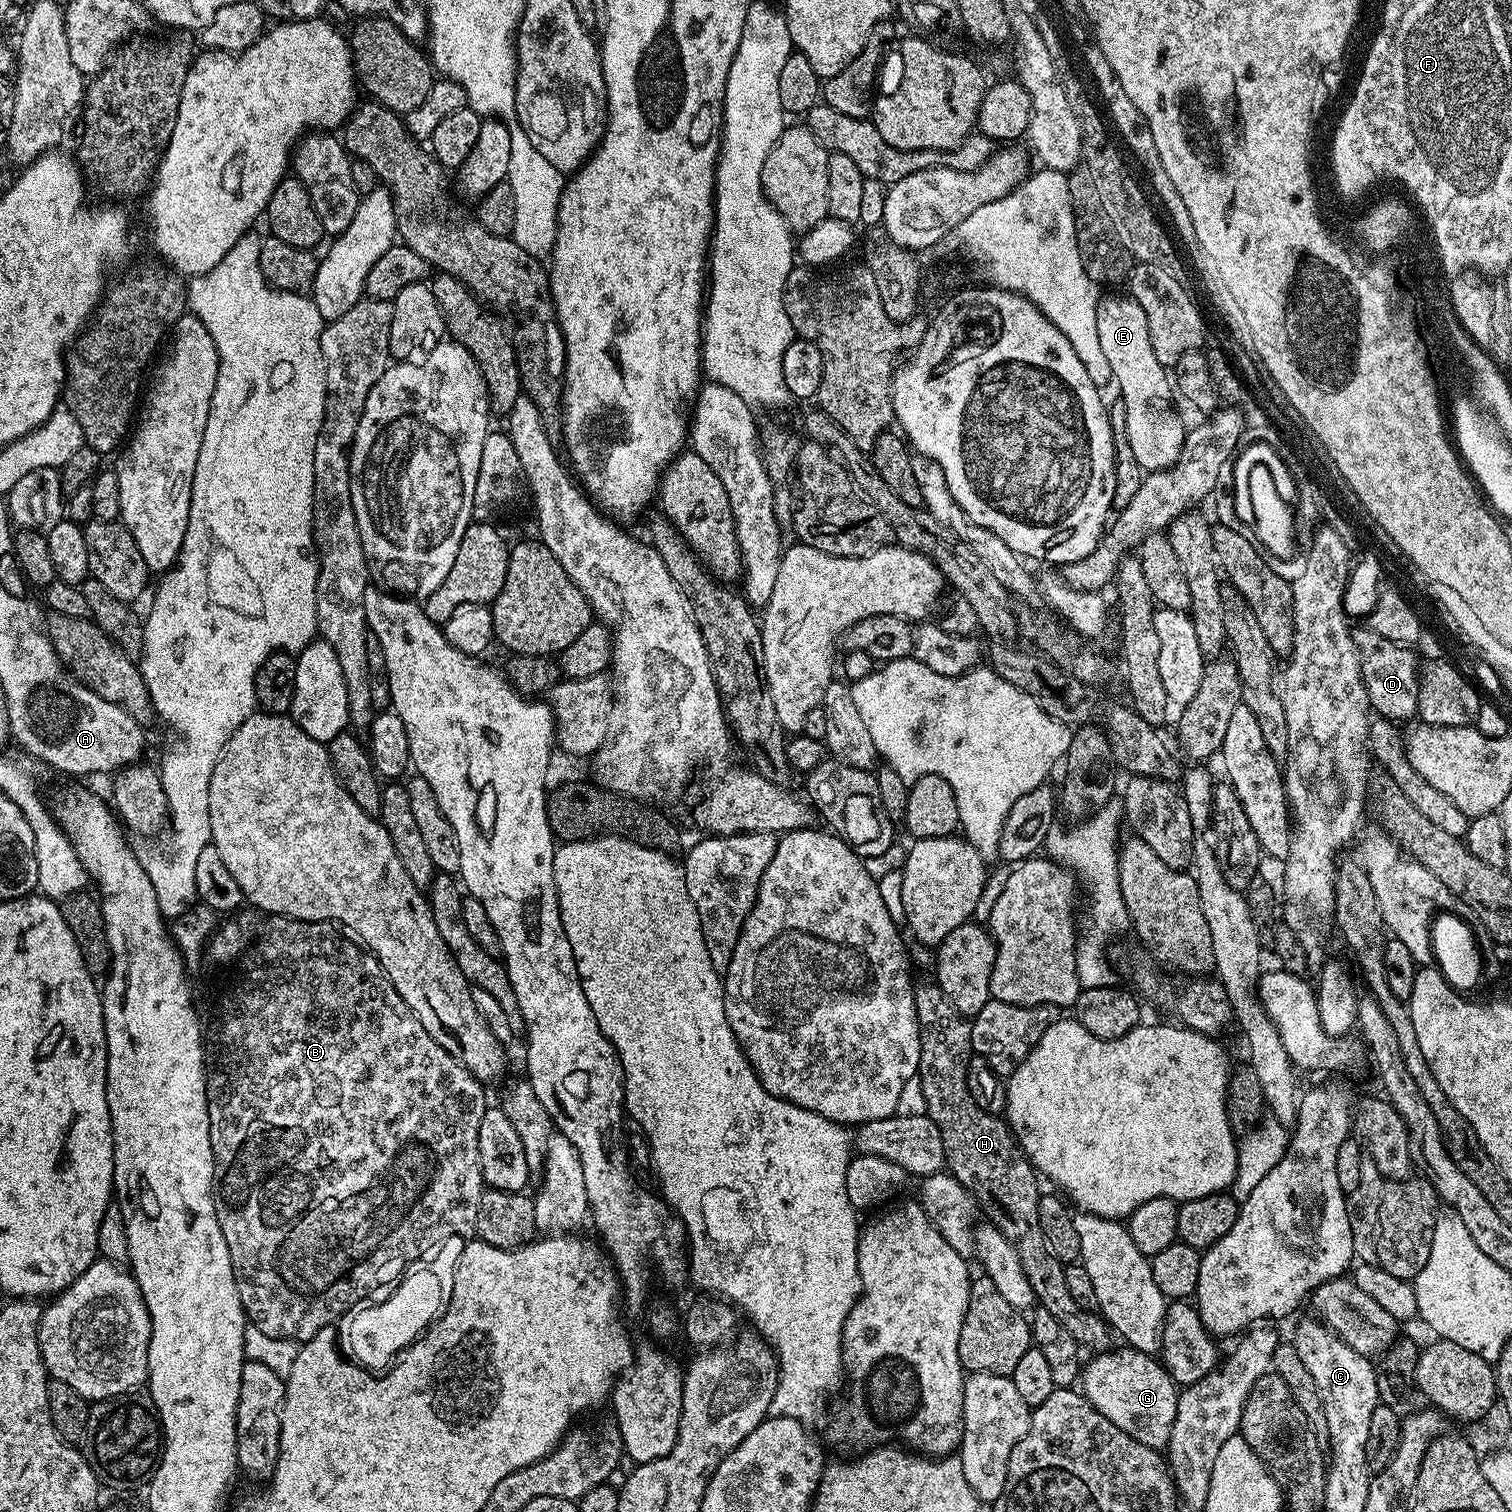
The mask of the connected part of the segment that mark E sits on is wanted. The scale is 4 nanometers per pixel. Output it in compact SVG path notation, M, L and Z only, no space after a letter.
M1130 294L1101 295L1096 301L1095 317L1102 354L1106 362L1110 362L1113 381L1120 390L1127 440L1135 460L1146 472L1171 468L1181 453L1188 428L1176 410L1176 396L1169 371L1155 357L1142 306Z

